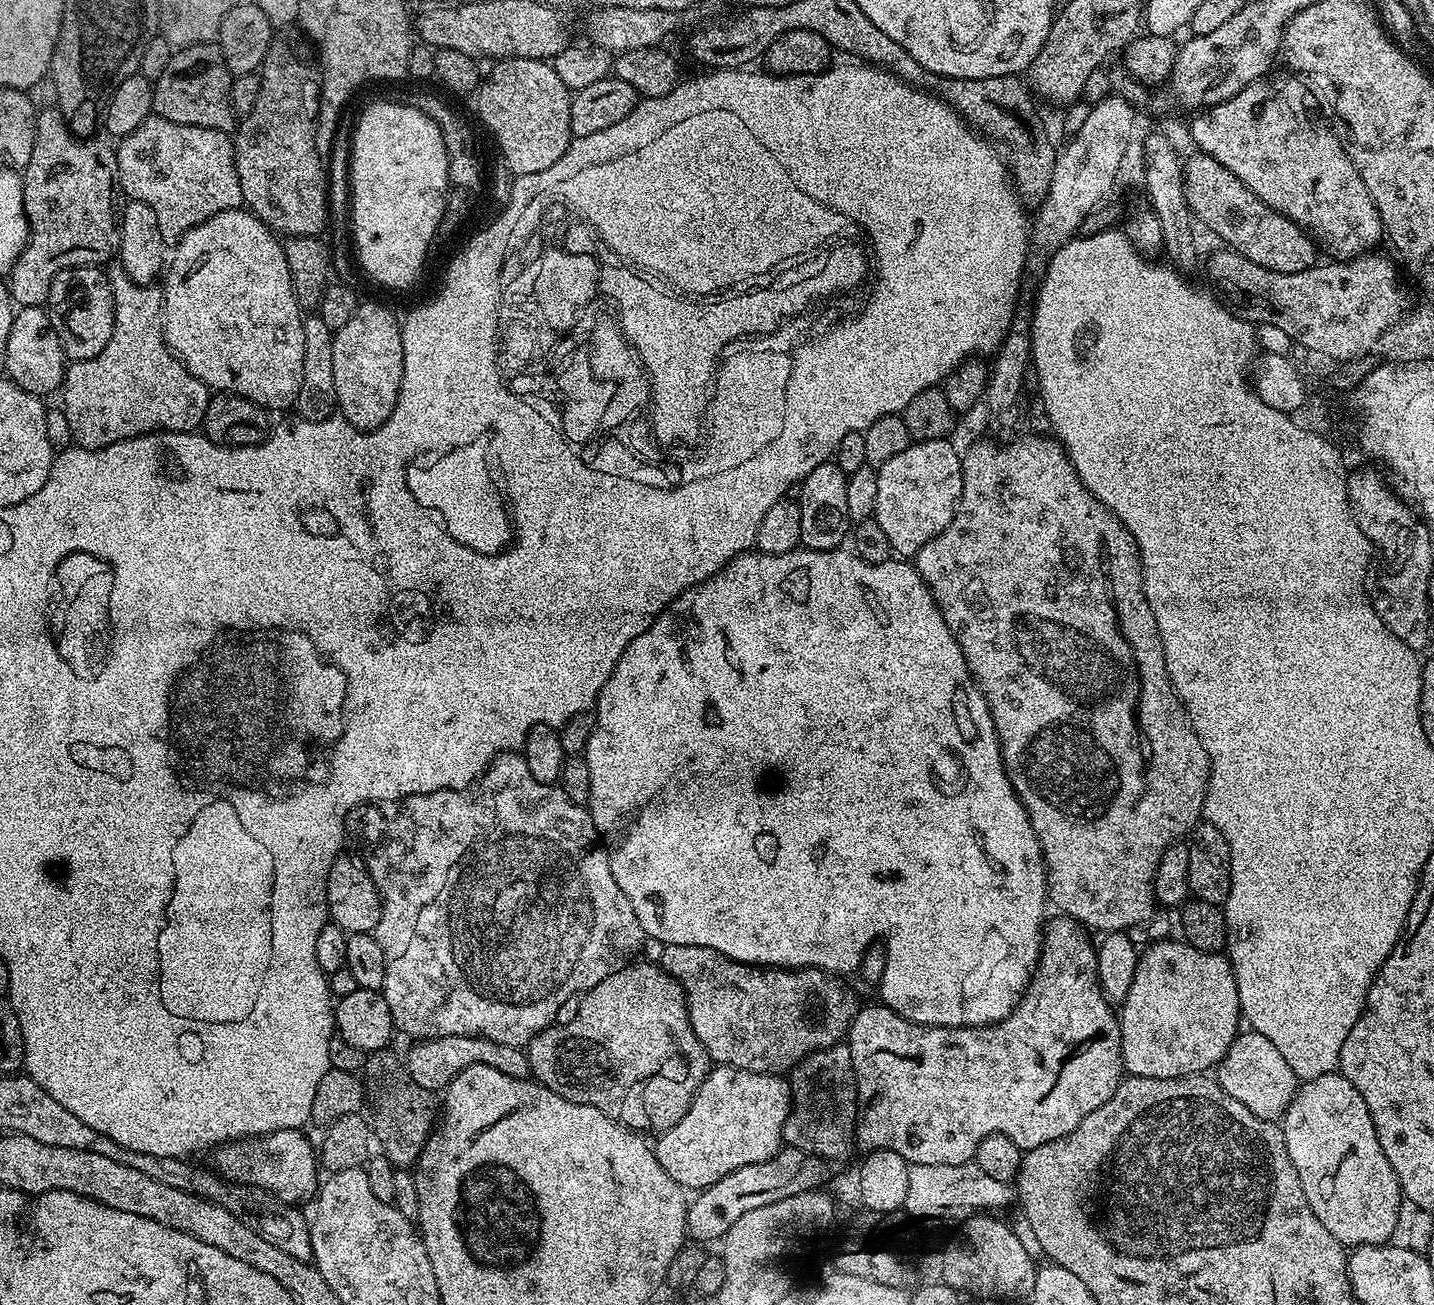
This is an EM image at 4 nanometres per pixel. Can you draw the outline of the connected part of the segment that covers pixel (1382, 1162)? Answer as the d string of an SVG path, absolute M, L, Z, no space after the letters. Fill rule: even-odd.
M1340 1071L1303 1081L1282 1117L1284 1145L1318 1222L1345 1246L1386 1244L1401 1227L1400 1183L1376 1137L1362 1094Z

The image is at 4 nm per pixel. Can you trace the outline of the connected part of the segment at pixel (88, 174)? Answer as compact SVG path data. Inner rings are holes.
M51 106L52 108L43 108L41 107L36 114L36 133L34 134L34 150L30 153L30 162L24 169L22 169L22 179L24 181L24 213L26 214L26 218L28 219L28 242L25 244L24 249L20 252L20 257L16 259L15 264L12 265L12 271L10 273L10 283L8 284L8 293L12 296L13 305L19 306L20 308L35 308L37 306L43 305L45 301L48 299L48 295L50 294L50 286L52 285L52 278L56 276L62 270L66 270L67 268L91 268L93 266L104 266L104 263L107 262L108 259L115 257L117 255L119 246L120 246L120 230L118 227L118 208L115 208L112 205L112 188L114 192L114 185L117 183L118 177L116 174L116 161L114 159L113 153L103 152L100 148L95 148L92 145L92 142L89 142L87 139L76 136L68 129L68 123L64 120L63 114L61 114L59 107Z

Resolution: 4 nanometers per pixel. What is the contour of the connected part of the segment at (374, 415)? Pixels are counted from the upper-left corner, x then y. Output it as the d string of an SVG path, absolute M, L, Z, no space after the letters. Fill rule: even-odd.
M357 303L356 313L350 318L350 322L346 322L346 326L335 329L332 341L334 342L334 390L339 415L349 420L358 431L373 432L390 418L402 386L402 370L406 366L404 360L406 346L402 342L401 317L399 315L396 317L384 304Z

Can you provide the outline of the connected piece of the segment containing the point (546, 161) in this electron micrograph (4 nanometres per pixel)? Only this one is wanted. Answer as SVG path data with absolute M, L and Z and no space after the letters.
M507 57L495 64L477 93L478 114L492 132L503 154L502 160L514 175L548 170L562 158L573 139L570 126L572 91L549 61Z

